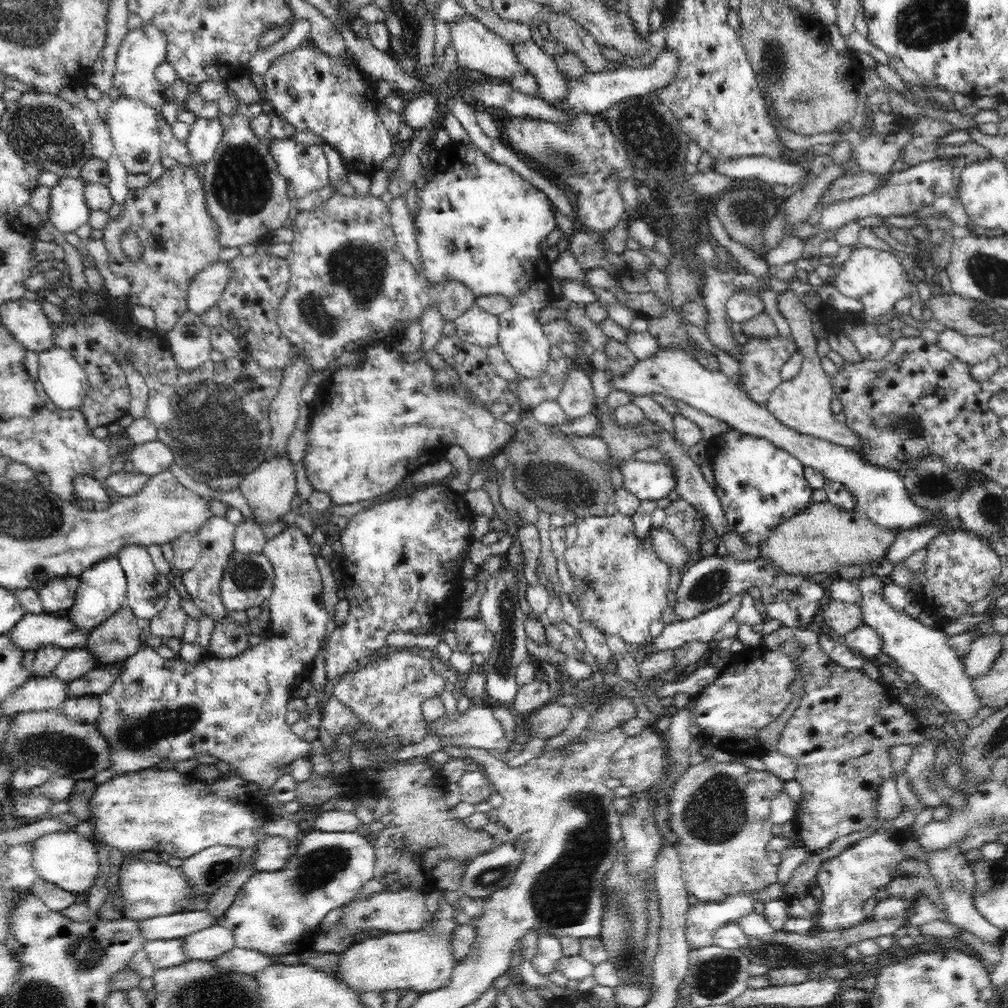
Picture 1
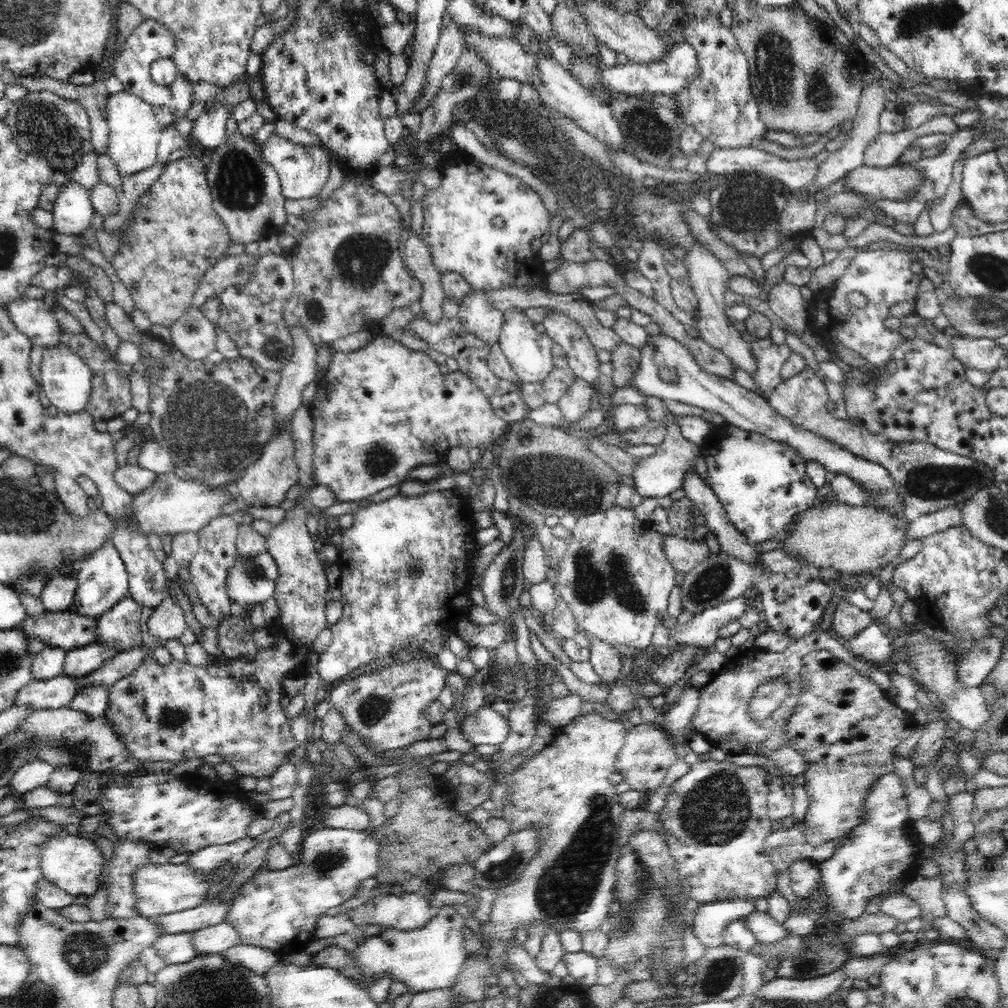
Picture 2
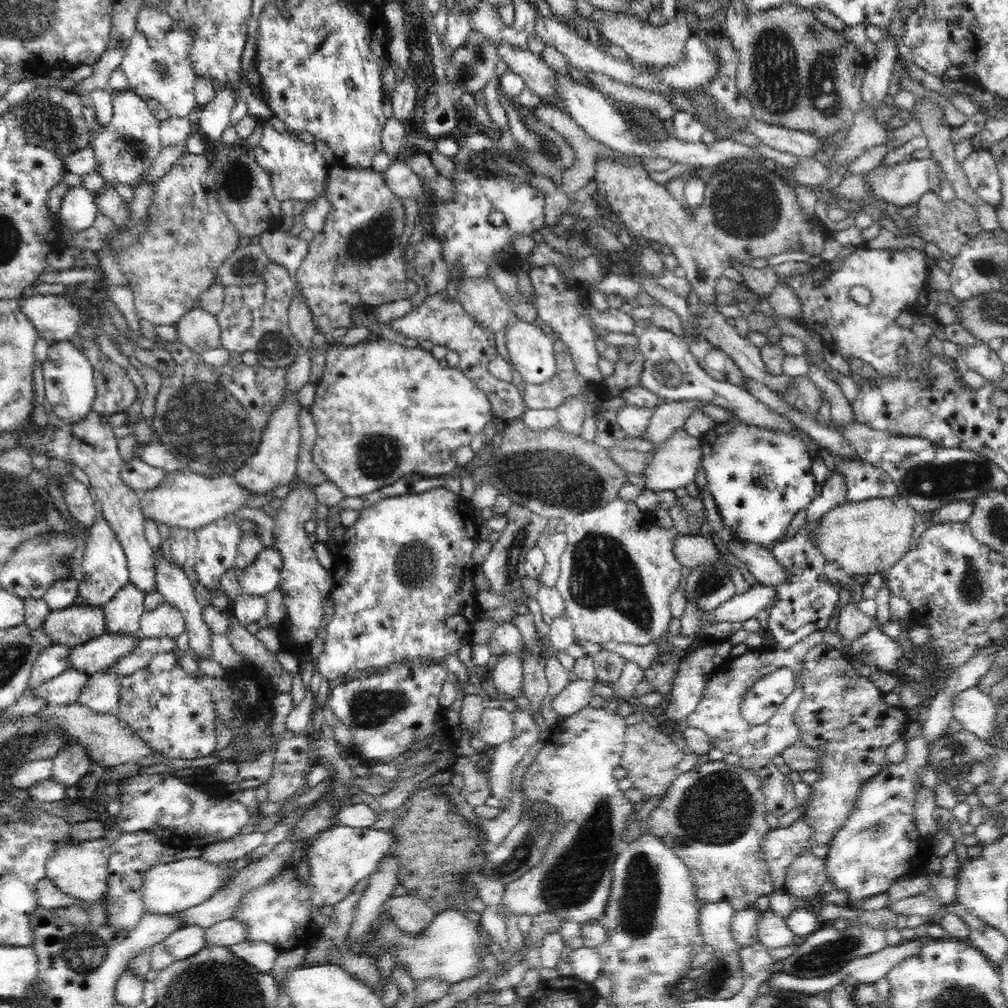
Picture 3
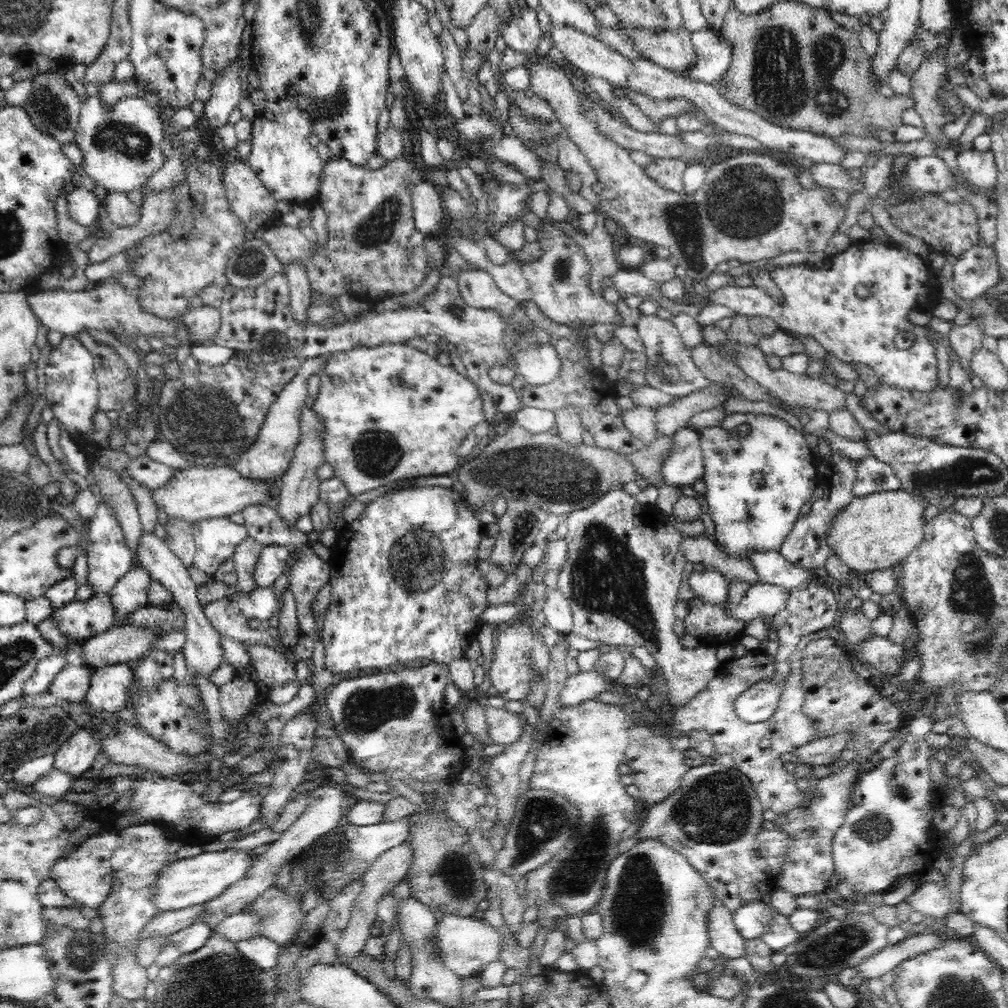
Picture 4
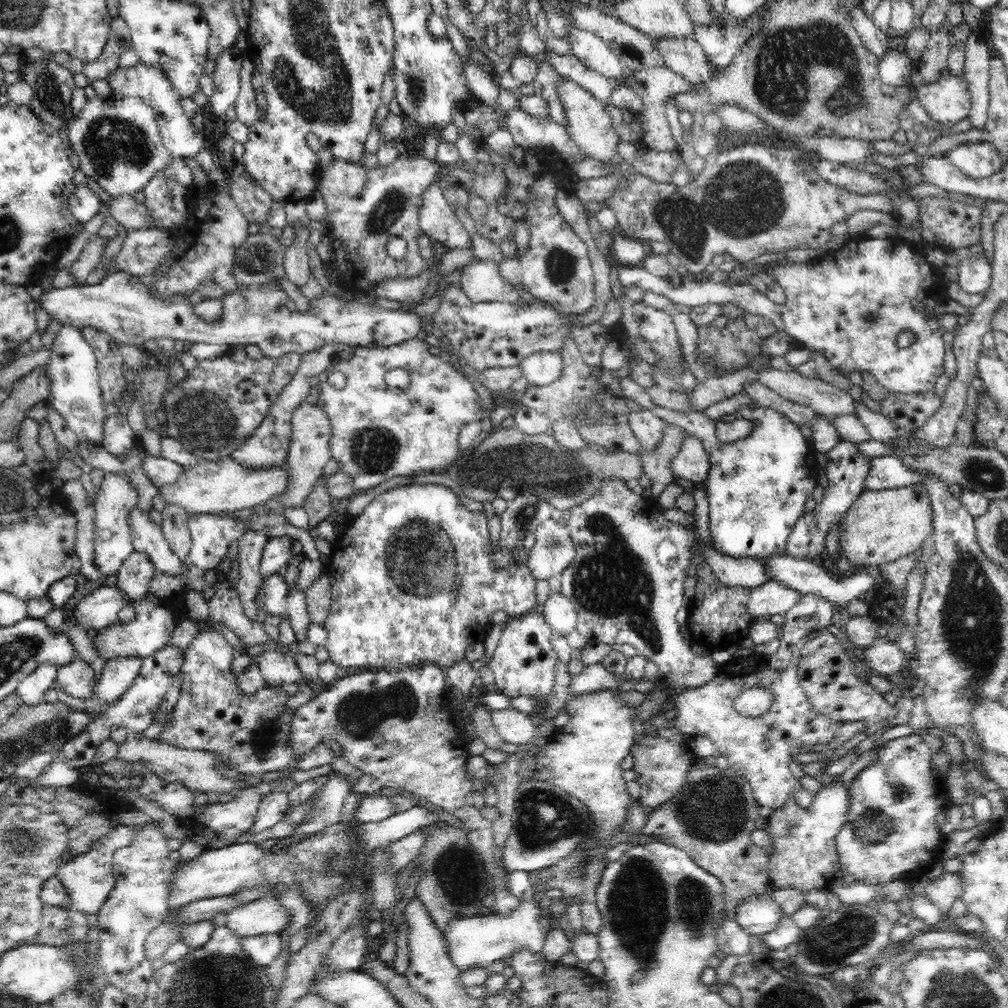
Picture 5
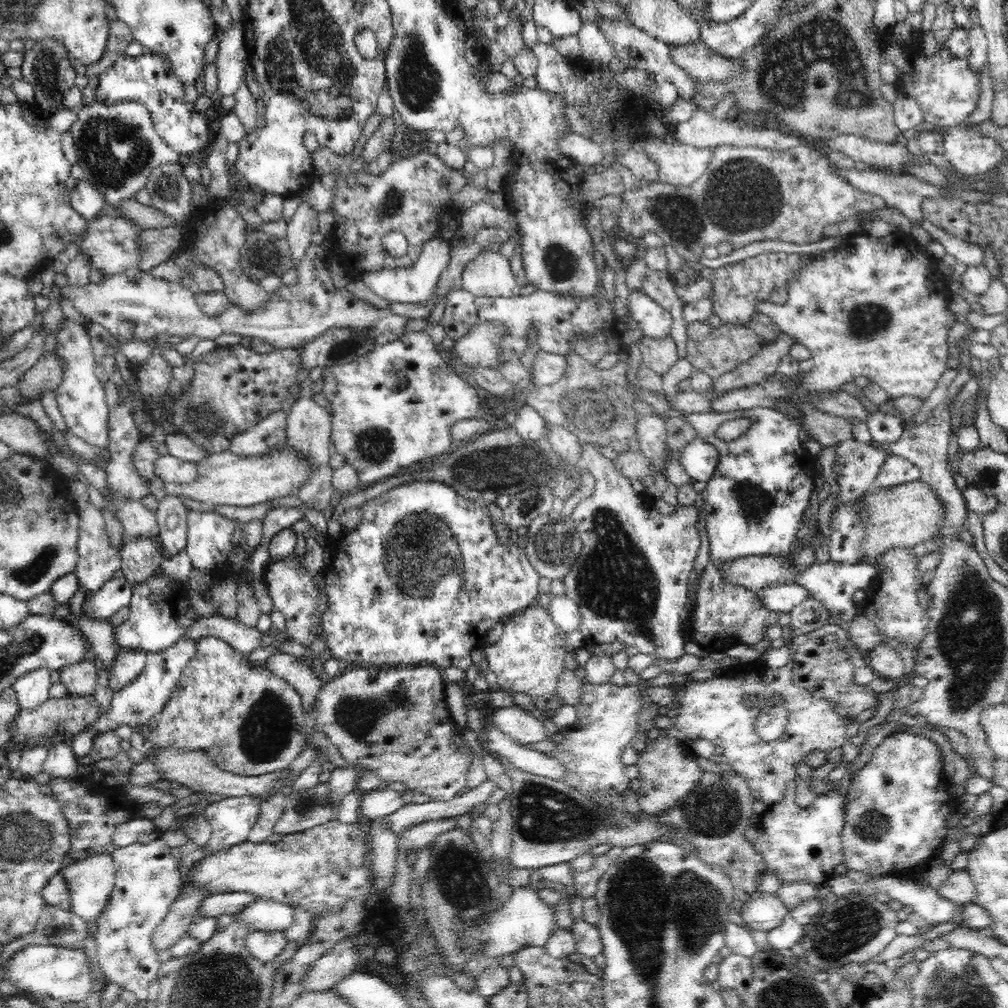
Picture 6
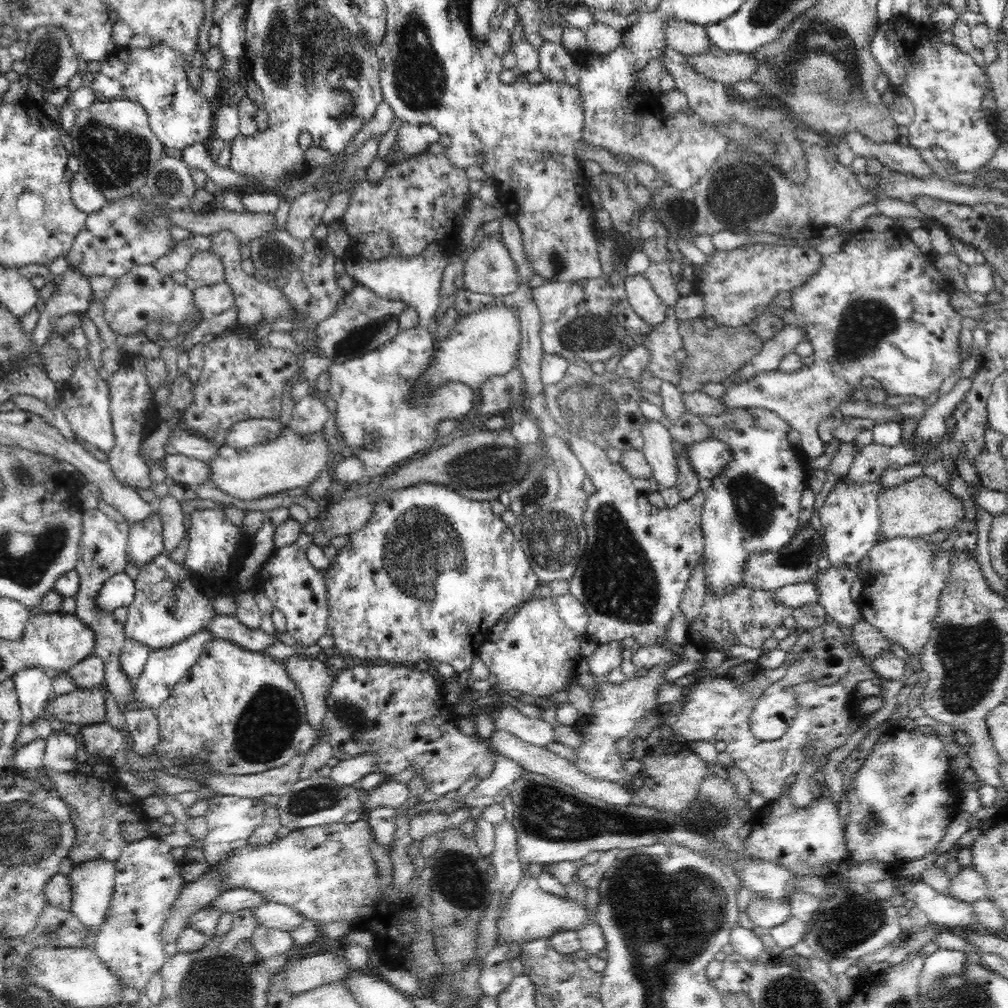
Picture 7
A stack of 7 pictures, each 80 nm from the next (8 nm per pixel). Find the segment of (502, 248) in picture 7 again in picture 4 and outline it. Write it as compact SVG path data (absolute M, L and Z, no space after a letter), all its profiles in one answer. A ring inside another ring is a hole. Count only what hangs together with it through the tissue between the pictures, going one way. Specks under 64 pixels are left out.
M473 267L462 271L456 279L462 298L470 307L482 310L494 309L507 319L520 304L516 299L504 294L492 279L492 275L484 269Z

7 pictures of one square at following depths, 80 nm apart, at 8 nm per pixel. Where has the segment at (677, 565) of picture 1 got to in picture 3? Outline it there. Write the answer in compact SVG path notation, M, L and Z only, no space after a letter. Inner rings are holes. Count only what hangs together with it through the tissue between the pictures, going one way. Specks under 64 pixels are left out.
M679 535L674 540L674 557L682 568L694 568L700 564L714 564L720 558L720 552L708 535Z

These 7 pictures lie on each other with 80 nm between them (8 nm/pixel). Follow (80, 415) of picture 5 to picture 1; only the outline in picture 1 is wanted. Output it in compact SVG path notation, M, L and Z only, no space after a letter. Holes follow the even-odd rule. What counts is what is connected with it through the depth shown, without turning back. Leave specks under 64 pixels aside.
M54 346L42 352L39 359L39 380L46 395L57 409L79 410L89 388L88 374L74 356Z

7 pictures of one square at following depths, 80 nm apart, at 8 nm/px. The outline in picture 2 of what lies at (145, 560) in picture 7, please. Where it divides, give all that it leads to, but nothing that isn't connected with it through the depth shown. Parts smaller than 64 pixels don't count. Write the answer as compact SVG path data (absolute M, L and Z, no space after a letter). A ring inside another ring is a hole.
M126 594L112 606L112 610L102 613L96 624L96 641L106 643L120 651L130 650L142 643L140 618L142 608Z

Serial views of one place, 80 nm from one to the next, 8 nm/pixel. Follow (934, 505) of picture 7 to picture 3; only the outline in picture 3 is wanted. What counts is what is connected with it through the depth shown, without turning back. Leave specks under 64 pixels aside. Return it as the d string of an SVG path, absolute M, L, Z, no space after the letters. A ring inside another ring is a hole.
M904 495L840 504L828 510L820 524L816 524L814 543L826 562L838 562L849 575L867 577L888 571L910 550L918 516Z

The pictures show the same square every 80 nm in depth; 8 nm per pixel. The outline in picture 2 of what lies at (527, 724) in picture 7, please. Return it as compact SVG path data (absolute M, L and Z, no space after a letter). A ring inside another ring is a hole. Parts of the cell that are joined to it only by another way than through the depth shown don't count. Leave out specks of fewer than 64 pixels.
M491 706L482 707L465 716L458 729L474 746L479 744L502 744L510 732L509 718L502 716Z

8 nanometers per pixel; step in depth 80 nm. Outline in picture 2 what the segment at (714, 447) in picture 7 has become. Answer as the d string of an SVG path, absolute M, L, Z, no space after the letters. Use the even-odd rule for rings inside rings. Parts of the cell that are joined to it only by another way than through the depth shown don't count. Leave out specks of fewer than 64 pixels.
M647 396L643 408L648 412L651 420L662 421L666 425L666 436L656 447L654 454L639 460L639 464L630 476L634 478L634 488L640 496L643 498L662 498L672 494L674 490L682 488L689 471L695 468L696 458L701 452L701 447L682 436L678 424L671 422L672 417L666 415L666 408L662 399Z

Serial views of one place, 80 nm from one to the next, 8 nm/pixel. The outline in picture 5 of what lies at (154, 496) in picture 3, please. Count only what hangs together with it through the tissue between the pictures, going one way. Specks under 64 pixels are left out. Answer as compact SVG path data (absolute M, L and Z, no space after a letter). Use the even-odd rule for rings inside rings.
M230 457L220 458L216 462L202 460L176 482L158 488L166 503L180 505L189 515L218 514L218 512L236 512L243 508L264 506L270 498L277 498L286 492L289 484L287 464L272 468L245 468Z

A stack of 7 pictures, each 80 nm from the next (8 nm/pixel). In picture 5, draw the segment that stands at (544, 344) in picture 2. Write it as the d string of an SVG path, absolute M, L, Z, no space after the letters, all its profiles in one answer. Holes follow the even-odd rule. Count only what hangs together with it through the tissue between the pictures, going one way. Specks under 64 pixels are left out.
M542 351L528 356L520 365L529 385L548 387L563 374L563 359L555 351Z

